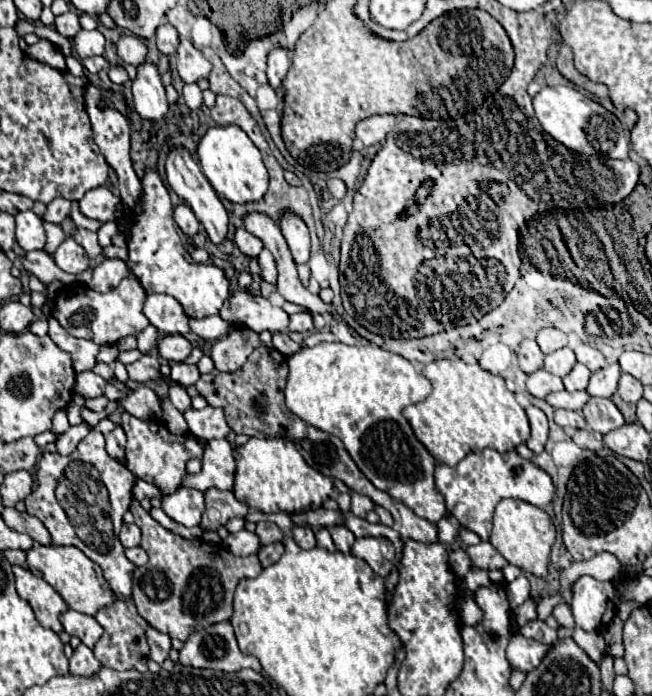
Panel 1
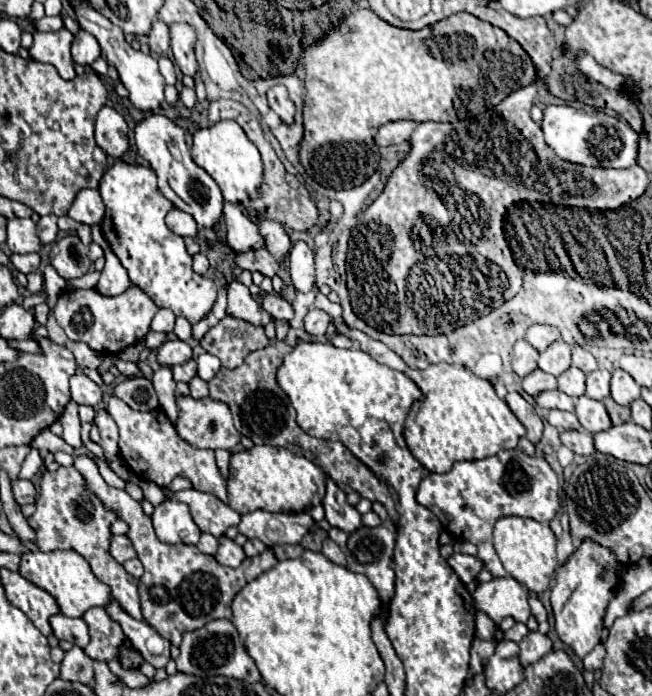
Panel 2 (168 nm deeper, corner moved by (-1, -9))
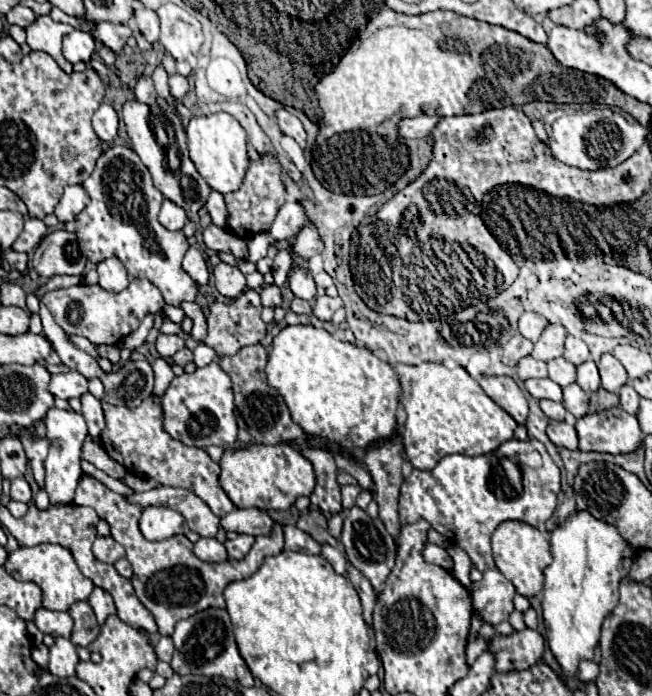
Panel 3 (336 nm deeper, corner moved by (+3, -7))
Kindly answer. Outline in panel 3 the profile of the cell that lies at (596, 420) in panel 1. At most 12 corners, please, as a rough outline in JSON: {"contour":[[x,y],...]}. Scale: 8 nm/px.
{"contour":[[576,383],[564,387],[564,407],[588,415],[588,393]]}

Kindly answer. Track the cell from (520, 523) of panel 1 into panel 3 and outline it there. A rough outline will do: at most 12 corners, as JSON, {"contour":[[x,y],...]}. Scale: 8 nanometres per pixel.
{"contour":[[522,521],[492,533],[496,567],[524,597],[544,587],[548,533]]}

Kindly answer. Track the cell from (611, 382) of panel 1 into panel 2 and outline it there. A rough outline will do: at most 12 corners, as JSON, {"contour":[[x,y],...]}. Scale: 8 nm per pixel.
{"contour":[[606,369],[586,375],[586,395],[598,401],[610,395]]}

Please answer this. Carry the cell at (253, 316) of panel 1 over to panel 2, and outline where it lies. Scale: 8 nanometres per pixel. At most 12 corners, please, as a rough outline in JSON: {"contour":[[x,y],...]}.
{"contour":[[228,283],[228,315],[266,325],[272,317],[246,285]]}

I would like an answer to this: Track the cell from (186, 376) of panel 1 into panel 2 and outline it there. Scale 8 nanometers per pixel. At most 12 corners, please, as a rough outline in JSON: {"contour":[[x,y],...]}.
{"contour":[[194,359],[174,365],[174,379],[188,383],[196,375]]}

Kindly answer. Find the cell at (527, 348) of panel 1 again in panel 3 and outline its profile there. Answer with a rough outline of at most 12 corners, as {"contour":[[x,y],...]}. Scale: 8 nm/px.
{"contour":[[514,335],[502,353],[502,363],[514,367],[532,355],[532,341]]}

